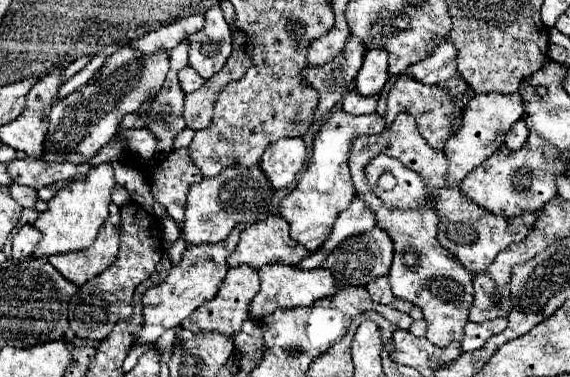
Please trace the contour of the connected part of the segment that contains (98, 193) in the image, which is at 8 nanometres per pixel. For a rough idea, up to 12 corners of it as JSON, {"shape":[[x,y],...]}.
{"shape":[[114,162],[40,212],[34,256],[88,248],[112,202]]}

